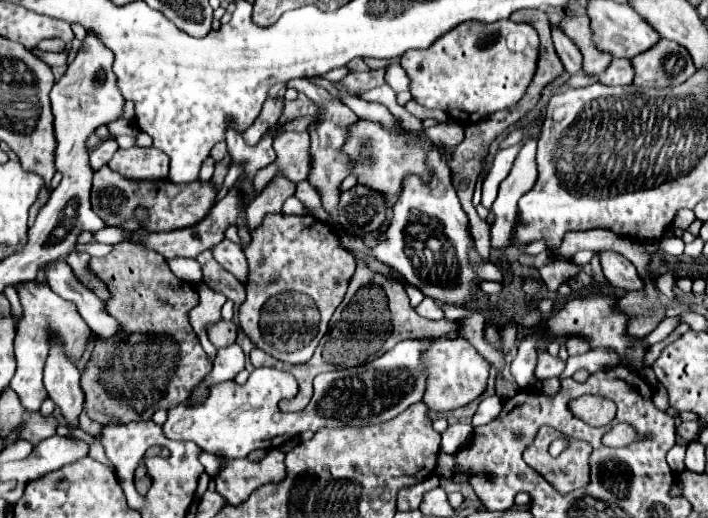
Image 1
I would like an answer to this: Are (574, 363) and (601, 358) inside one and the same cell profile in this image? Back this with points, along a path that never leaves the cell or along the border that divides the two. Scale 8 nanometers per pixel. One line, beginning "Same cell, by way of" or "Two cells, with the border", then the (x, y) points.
Same cell, by way of (588, 361)

